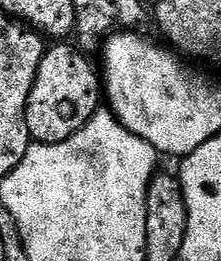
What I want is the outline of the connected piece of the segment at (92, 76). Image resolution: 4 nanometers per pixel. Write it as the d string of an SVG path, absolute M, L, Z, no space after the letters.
M53 44L46 49L39 64L37 79L31 88L25 118L29 121L29 132L33 142L62 142L75 136L75 132L79 132L79 128L83 128L87 120L91 120L91 116L103 102L103 78L98 67L97 70L93 67L94 59L76 45L65 45L69 44Z

